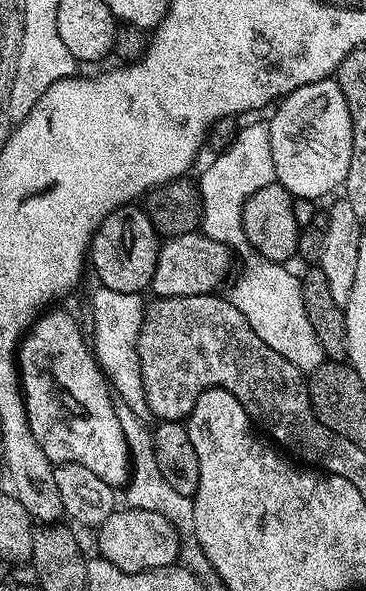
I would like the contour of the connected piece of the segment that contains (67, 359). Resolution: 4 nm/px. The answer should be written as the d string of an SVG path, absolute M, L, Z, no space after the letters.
M49 311L39 314L31 322L21 336L16 352L18 374L25 380L26 416L32 437L38 439L44 457L48 457L51 463L79 463L84 469L92 469L100 481L108 481L110 487L125 488L130 478L130 454L124 441L124 429L120 429L120 417L116 417L116 399L106 372L102 370L87 336L86 339L82 336L77 321L66 311Z

